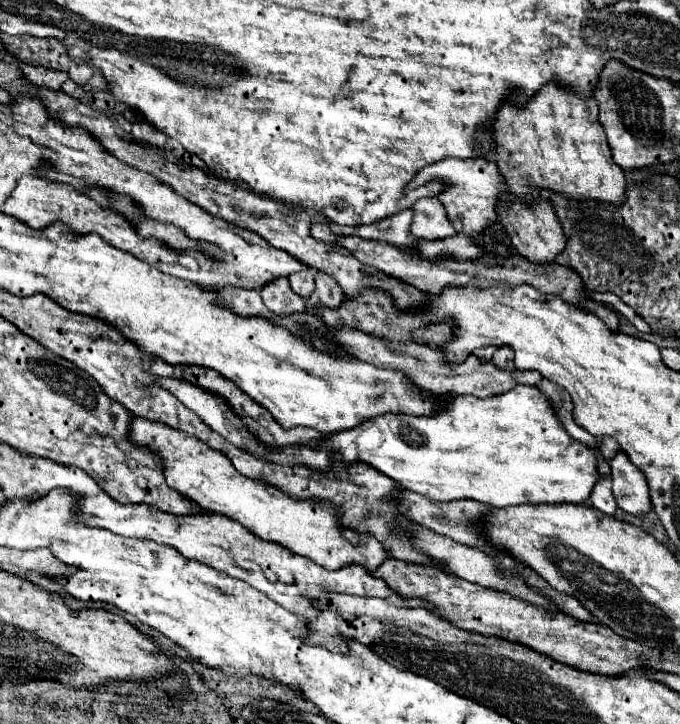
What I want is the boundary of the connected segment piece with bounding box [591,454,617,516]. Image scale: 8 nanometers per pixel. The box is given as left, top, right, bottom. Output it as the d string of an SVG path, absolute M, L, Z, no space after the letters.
M597 454L597 464L601 466L601 482L597 482L593 494L591 494L591 506L601 510L603 514L613 516L617 510L615 498L611 494L611 472L609 472L609 464Z

